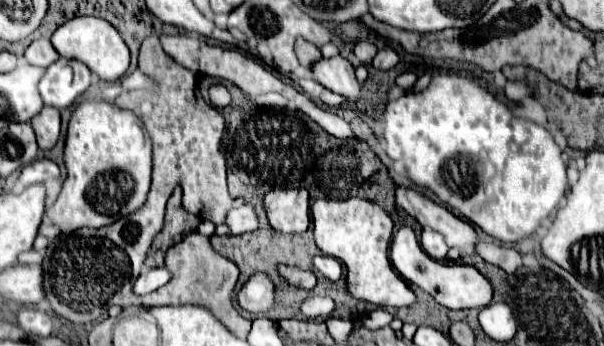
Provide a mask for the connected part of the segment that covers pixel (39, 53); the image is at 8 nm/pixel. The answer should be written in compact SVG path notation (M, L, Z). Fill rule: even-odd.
M39 38L39 40L33 40L29 44L29 48L25 50L25 58L33 66L47 68L59 58L59 54L57 54L57 50L51 46L51 42L47 38Z

